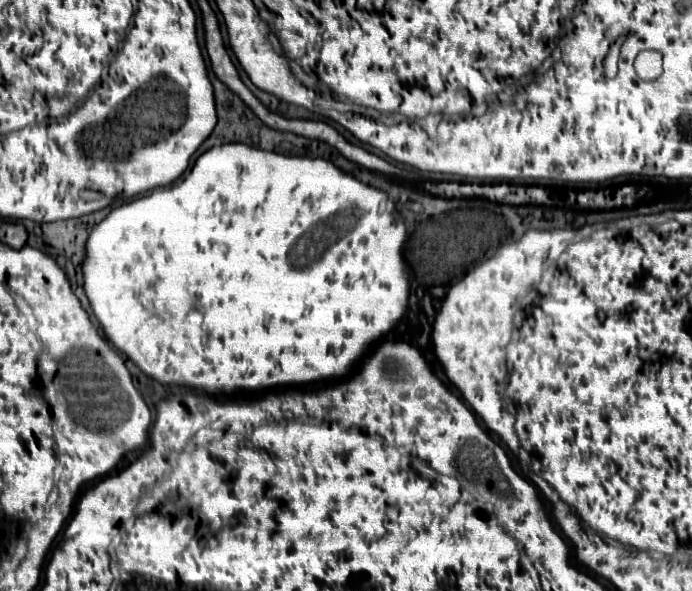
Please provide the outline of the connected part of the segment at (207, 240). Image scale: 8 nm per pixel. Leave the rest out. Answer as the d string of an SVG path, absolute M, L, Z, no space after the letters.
M226 143L202 153L182 181L170 187L158 187L150 195L112 209L112 213L92 229L82 263L84 293L106 341L122 351L144 375L158 383L190 387L208 395L234 395L242 391L250 393L288 385L298 387L318 381L334 381L348 377L370 347L404 319L410 297L410 273L402 255L406 239L406 221L398 213L394 201L390 201L390 195L358 181L350 173L344 173L334 163L322 157L286 157L250 145Z

